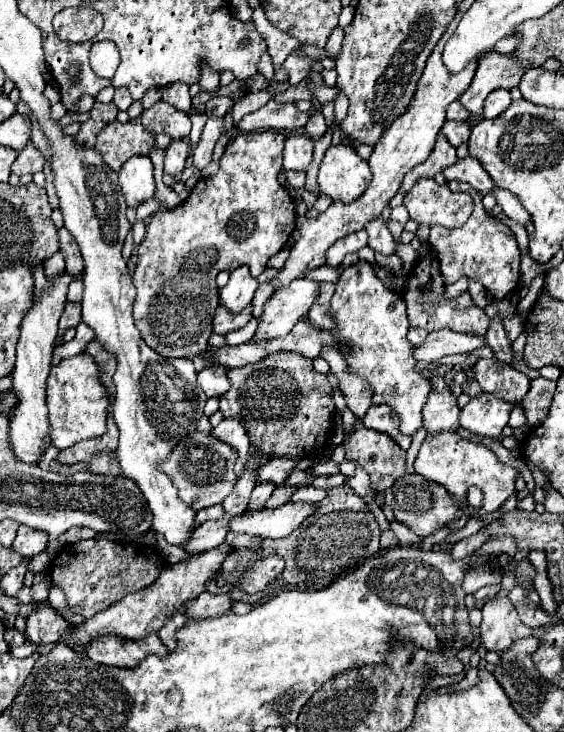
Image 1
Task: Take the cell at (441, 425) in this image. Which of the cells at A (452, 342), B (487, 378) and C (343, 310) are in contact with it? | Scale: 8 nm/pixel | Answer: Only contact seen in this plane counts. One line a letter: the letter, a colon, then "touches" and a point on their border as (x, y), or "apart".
A: apart
B: apart
C: touches (426, 401)

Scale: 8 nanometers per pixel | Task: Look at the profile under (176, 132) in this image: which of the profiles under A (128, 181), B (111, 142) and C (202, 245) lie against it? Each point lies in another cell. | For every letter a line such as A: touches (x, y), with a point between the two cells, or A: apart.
A: apart
B: touches (147, 130)
C: apart

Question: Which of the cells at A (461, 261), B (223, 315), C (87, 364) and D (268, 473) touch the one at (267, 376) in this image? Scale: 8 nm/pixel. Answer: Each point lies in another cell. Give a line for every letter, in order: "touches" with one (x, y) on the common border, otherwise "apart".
A: apart
B: apart
C: apart
D: touches (284, 457)

